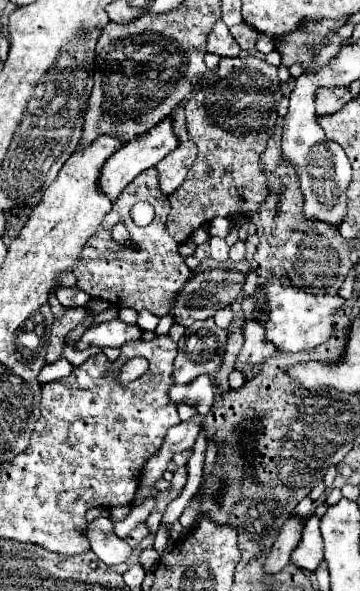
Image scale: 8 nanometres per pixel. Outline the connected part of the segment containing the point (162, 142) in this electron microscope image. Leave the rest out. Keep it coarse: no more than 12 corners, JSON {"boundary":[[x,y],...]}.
{"boundary":[[170,118],[114,152],[98,174],[112,202],[174,146]]}

